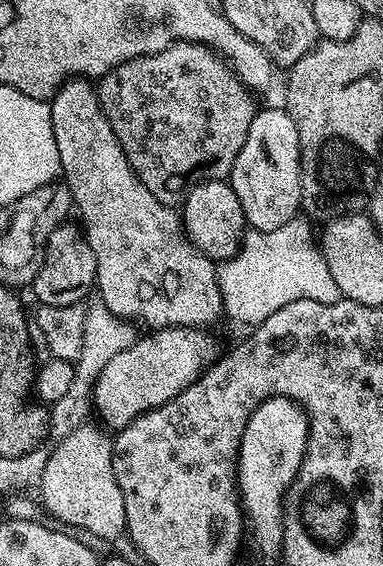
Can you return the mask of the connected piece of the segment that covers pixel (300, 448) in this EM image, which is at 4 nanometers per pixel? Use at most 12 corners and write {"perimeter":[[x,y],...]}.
{"perimeter":[[257,405],[237,464],[261,547],[283,546],[283,504],[307,452],[302,407]]}

